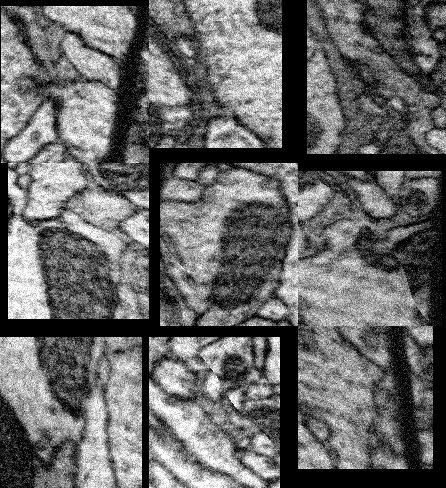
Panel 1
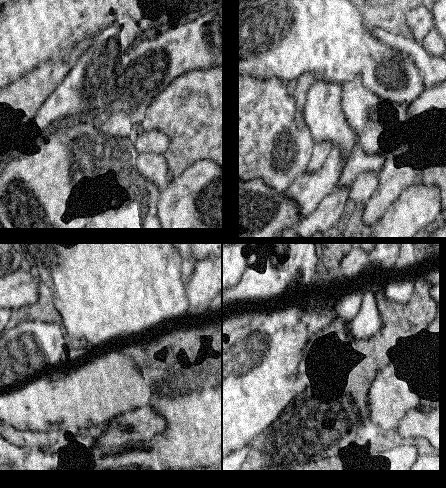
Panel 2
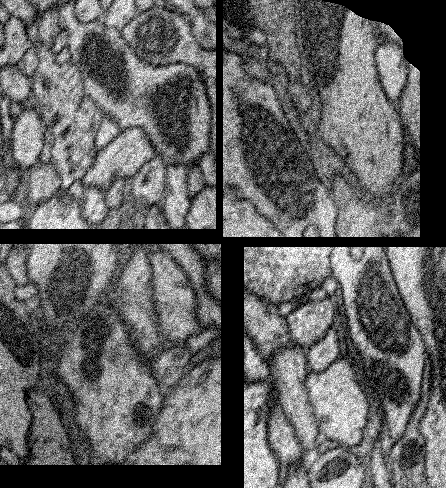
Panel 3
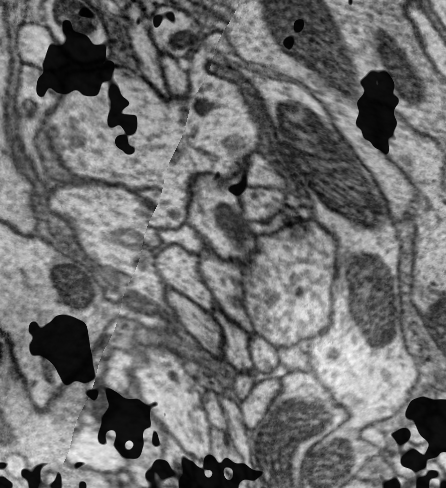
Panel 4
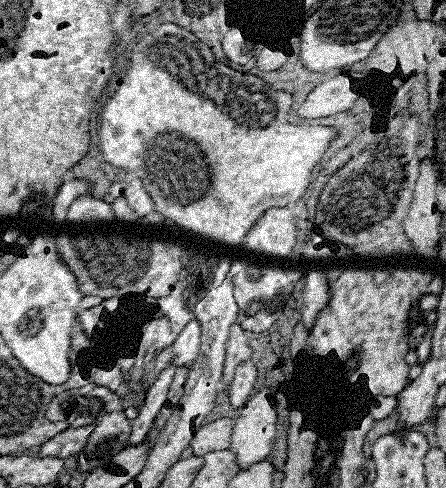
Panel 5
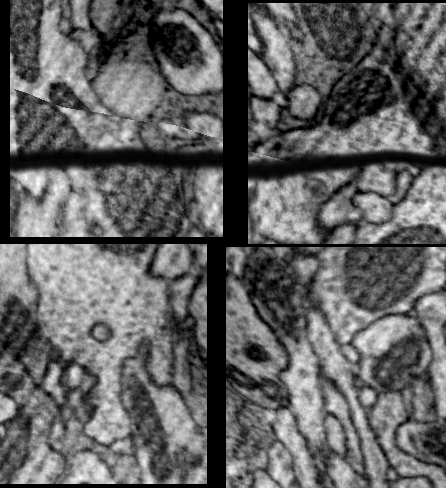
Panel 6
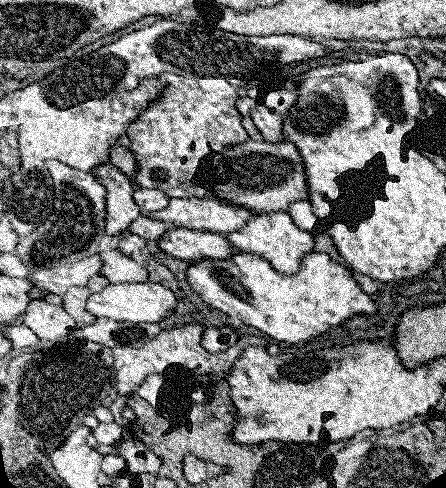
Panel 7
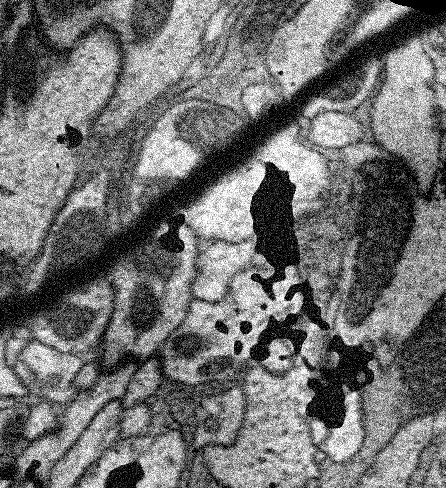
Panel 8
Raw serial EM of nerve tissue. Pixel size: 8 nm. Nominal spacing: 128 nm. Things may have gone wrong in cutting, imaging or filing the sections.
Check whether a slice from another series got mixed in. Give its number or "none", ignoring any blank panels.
none

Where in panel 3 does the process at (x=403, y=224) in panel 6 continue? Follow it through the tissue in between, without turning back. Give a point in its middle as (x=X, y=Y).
(x=275, y=257)

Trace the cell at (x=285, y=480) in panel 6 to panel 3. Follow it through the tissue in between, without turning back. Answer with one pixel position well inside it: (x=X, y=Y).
(x=148, y=181)

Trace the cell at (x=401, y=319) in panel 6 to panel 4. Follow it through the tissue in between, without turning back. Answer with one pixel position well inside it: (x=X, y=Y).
(x=254, y=409)

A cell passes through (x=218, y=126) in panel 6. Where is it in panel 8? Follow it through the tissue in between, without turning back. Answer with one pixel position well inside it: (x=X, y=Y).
(x=331, y=131)

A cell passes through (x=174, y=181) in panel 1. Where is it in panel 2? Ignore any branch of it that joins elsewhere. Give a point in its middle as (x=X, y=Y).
(x=153, y=167)

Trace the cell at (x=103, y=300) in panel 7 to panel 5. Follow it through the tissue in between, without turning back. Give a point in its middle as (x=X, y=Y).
(x=253, y=436)

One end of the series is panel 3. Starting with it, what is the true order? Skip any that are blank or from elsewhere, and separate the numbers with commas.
3, 4, 7, 2, 8, 1, 5, 6

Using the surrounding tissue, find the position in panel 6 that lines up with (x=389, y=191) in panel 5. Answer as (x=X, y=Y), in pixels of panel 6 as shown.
(x=121, y=193)

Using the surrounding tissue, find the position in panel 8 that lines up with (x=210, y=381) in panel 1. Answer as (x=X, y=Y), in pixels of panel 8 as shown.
(x=36, y=399)

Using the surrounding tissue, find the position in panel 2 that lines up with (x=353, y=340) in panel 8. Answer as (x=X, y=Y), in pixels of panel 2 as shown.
(x=264, y=349)

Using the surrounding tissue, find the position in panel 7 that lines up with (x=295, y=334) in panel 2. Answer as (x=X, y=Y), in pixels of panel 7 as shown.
(x=274, y=382)

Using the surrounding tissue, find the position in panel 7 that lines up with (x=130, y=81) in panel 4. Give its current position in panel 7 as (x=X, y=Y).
(x=433, y=189)

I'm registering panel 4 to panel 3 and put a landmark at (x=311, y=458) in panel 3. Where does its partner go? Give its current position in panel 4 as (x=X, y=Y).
(x=166, y=73)

